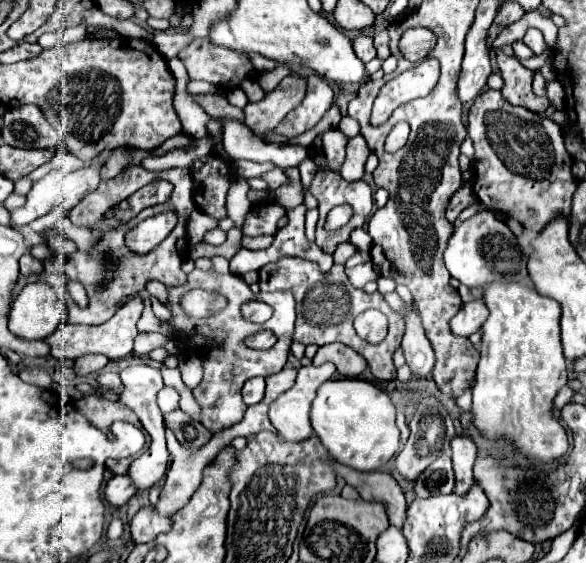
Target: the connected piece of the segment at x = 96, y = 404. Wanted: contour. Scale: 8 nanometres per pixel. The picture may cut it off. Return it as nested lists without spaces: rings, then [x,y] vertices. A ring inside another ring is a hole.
[[[89,394],[89,396],[83,396],[81,400],[77,400],[75,408],[93,426],[97,426],[101,430],[107,430],[107,426],[111,426],[111,422],[115,422],[115,420],[127,420],[127,422],[133,422],[135,426],[141,428],[135,412],[129,406],[121,404],[121,400],[103,400],[103,398]]]

